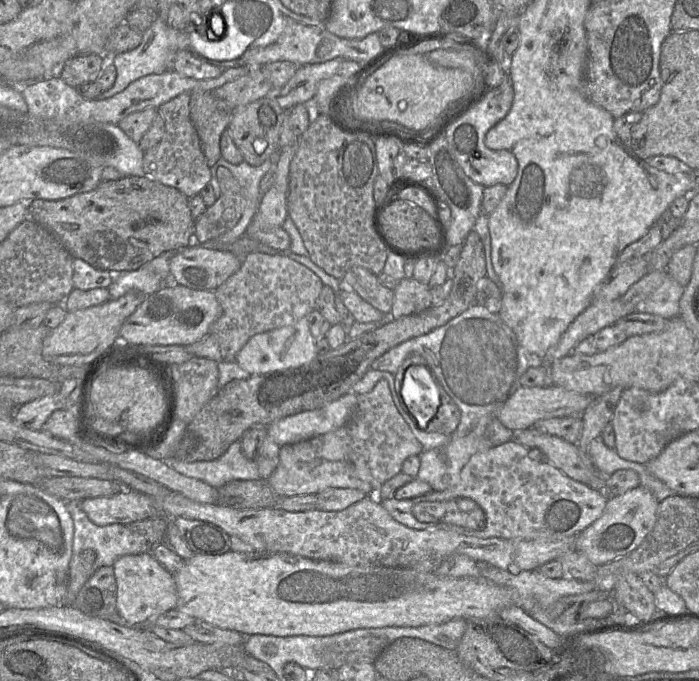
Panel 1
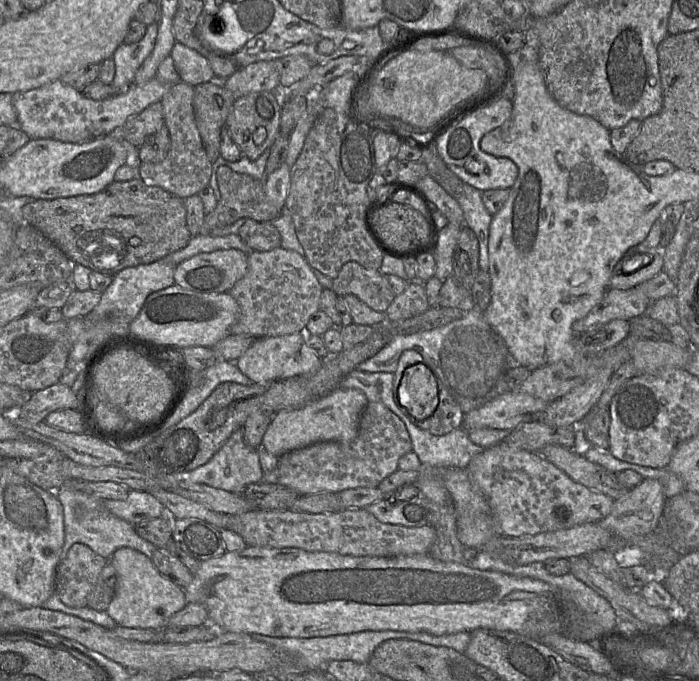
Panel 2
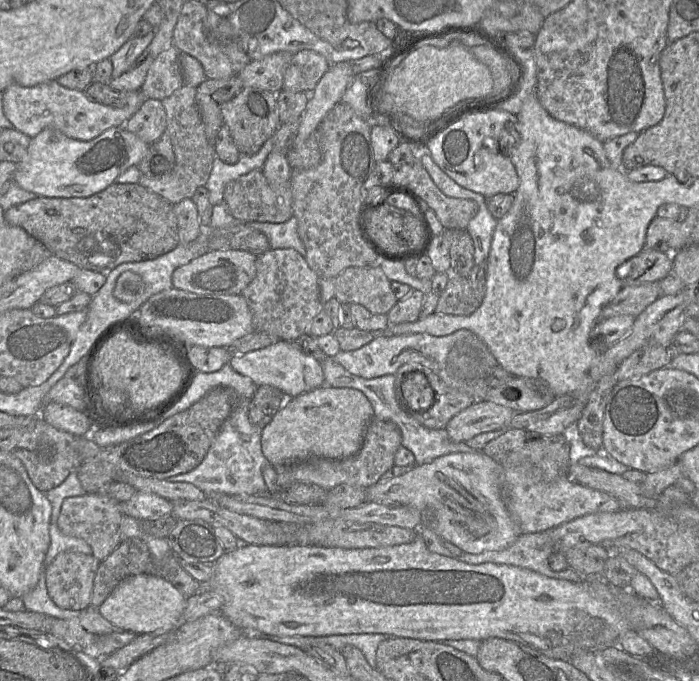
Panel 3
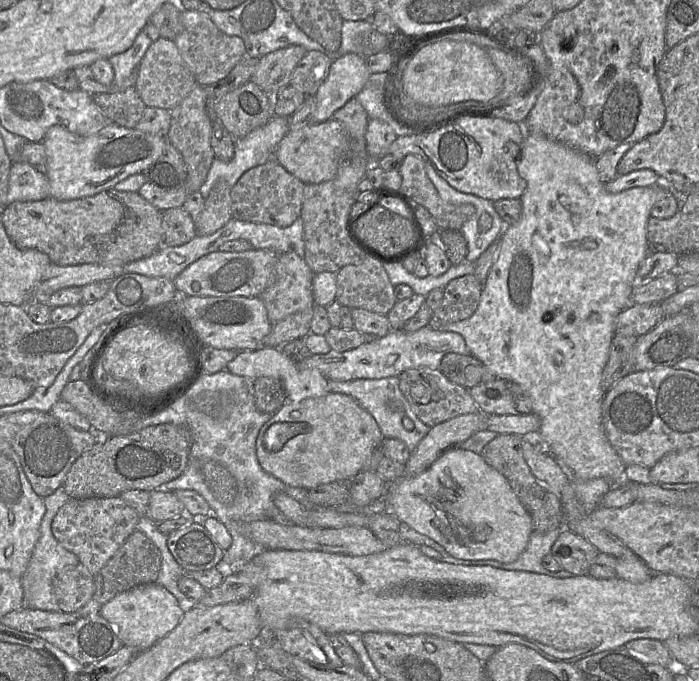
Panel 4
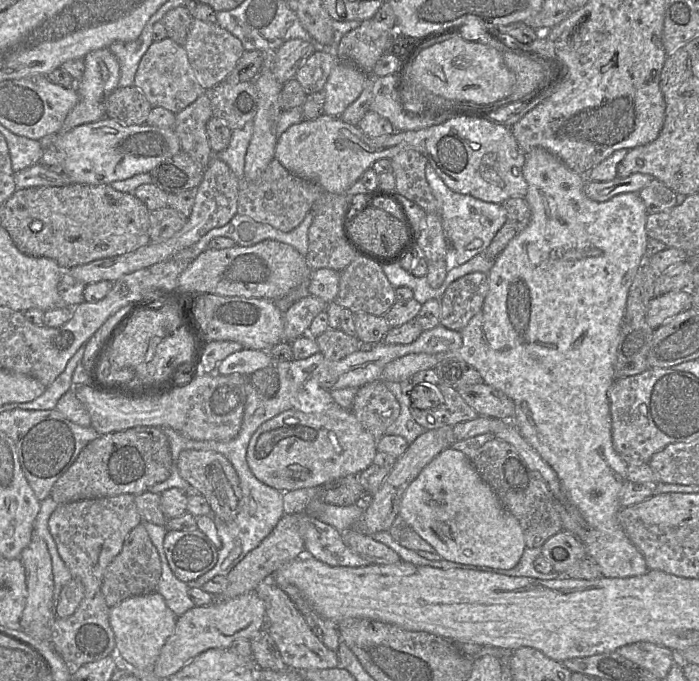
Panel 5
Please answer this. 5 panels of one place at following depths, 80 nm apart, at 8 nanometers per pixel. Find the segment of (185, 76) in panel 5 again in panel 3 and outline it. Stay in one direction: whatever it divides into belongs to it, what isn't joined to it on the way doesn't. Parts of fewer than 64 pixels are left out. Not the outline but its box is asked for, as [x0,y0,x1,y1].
[140,45,184,101]

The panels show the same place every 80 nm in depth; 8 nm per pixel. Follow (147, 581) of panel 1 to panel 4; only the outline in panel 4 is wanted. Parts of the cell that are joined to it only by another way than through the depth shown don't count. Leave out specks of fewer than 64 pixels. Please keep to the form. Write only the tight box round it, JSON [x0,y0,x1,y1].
[100,582,186,652]

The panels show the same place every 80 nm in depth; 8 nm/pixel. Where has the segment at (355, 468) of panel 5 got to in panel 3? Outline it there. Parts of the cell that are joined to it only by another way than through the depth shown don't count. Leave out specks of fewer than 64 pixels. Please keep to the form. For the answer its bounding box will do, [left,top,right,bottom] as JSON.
[261,386,373,468]

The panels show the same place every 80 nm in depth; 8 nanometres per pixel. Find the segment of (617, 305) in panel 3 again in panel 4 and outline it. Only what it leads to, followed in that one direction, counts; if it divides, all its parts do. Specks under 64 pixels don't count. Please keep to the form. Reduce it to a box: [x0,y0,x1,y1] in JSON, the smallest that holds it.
[630,271,678,305]

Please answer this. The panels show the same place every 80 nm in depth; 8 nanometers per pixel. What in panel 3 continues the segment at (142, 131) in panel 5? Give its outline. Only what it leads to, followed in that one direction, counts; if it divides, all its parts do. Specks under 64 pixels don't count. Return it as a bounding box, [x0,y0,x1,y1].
[15,127,149,197]

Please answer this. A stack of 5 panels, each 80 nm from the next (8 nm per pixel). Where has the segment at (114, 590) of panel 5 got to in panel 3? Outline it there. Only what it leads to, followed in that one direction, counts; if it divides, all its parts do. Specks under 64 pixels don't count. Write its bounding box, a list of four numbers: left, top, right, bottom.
[91,539,156,607]

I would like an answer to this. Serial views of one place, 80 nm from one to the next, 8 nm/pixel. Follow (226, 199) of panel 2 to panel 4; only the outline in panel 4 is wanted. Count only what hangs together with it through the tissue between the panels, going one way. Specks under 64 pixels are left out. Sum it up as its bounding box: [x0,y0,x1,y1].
[231,159,305,228]

